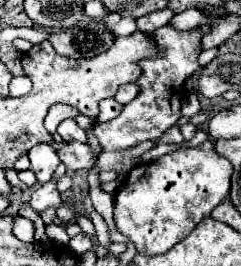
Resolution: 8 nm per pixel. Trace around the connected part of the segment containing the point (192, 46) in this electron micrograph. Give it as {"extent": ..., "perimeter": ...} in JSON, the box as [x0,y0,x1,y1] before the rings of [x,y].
{"extent":[93,25,201,151],"perimeter":[[[165,25],[161,29],[155,29],[153,33],[155,45],[161,47],[161,55],[151,59],[141,59],[141,75],[135,81],[139,85],[139,95],[129,101],[119,117],[95,123],[93,131],[101,143],[101,149],[105,151],[121,151],[129,147],[137,147],[143,141],[155,141],[159,139],[171,125],[175,125],[181,117],[181,98],[184,98],[185,81],[201,67],[197,57],[201,53],[201,33],[197,29],[191,31],[175,31],[171,25]]]}

